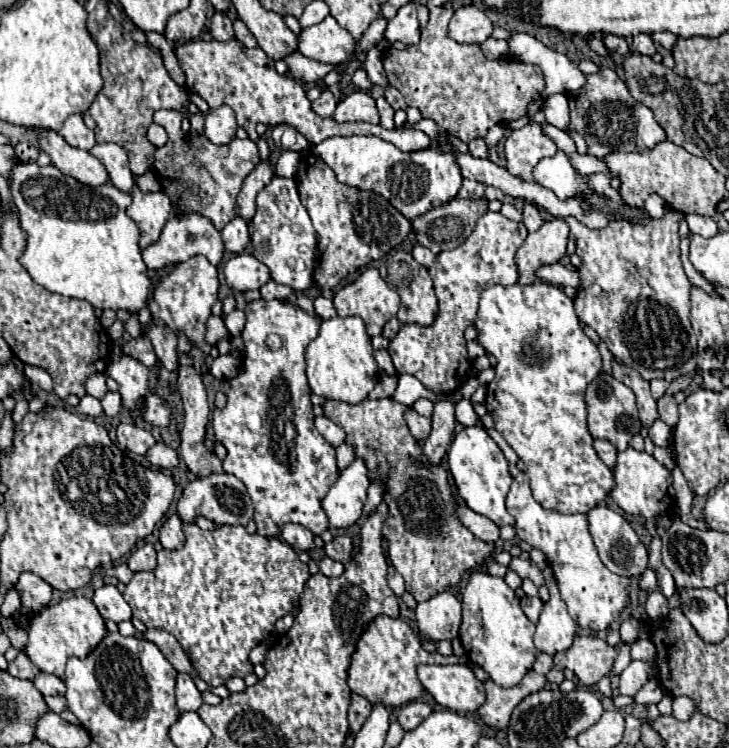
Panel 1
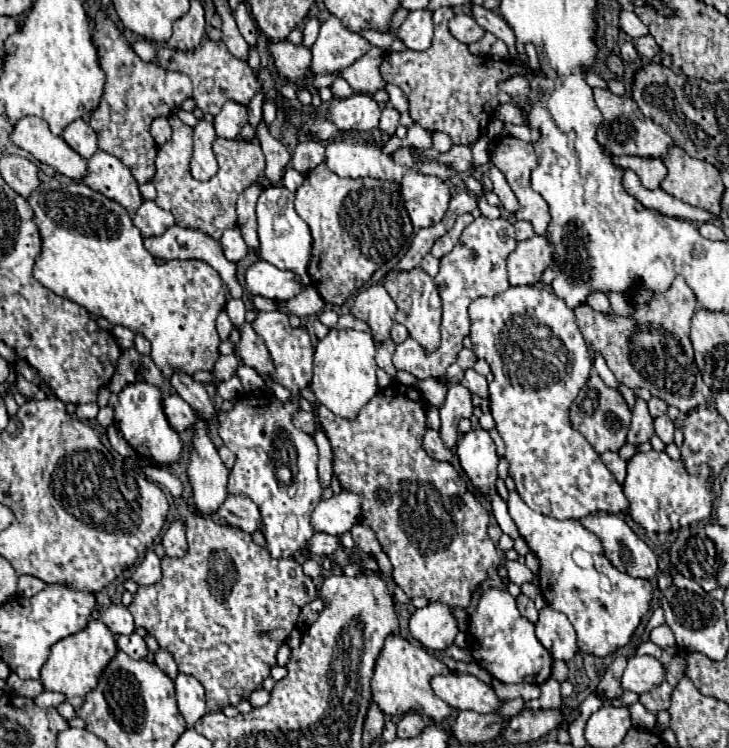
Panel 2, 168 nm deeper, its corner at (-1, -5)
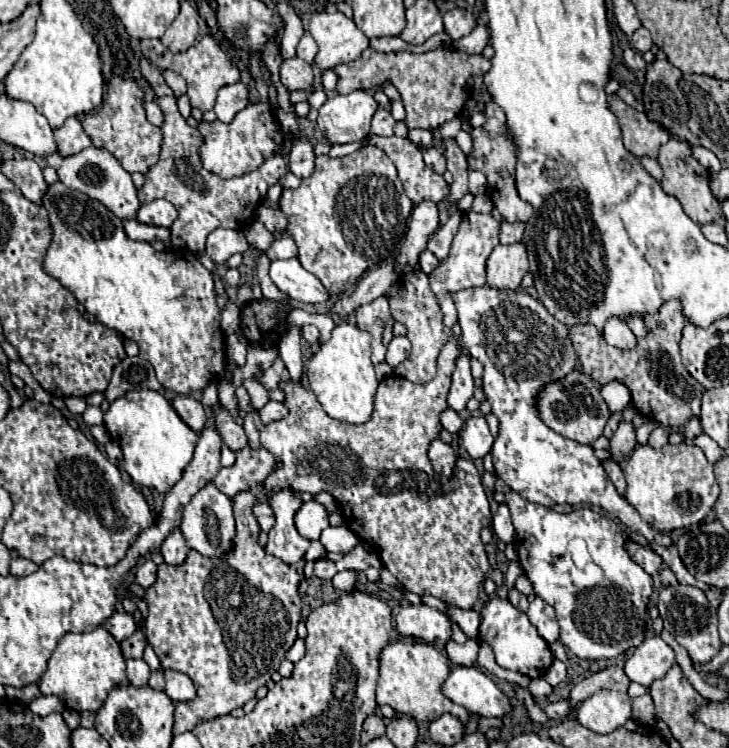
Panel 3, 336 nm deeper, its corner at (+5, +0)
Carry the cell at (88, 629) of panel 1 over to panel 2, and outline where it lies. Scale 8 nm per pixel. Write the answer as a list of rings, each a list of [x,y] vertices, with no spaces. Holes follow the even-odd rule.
[[[91,619],[85,629],[57,641],[51,647],[49,659],[41,667],[43,687],[47,691],[63,693],[73,707],[79,707],[85,699],[85,693],[91,691],[91,687],[95,687],[99,671],[103,671],[103,667],[111,661],[111,655],[115,655],[115,651],[117,651],[115,635],[107,631],[105,623],[101,623],[99,619]]]

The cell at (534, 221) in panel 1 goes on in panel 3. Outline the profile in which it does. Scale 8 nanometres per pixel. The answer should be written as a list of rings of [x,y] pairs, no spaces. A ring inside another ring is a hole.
[[[501,222],[501,232],[499,232],[501,244],[521,242],[523,230],[525,230],[525,224],[523,222]]]

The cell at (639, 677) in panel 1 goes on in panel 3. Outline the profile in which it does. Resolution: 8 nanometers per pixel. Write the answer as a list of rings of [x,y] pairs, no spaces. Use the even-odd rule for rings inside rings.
[[[649,634],[633,656],[625,662],[625,674],[631,682],[651,686],[651,682],[663,678],[675,664],[675,652],[659,636]]]

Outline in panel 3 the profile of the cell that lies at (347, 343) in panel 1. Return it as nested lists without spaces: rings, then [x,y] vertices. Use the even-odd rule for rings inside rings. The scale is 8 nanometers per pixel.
[[[347,322],[335,326],[331,340],[309,360],[307,378],[319,404],[331,418],[347,424],[365,424],[373,414],[373,398],[379,386],[371,362],[371,334]]]

